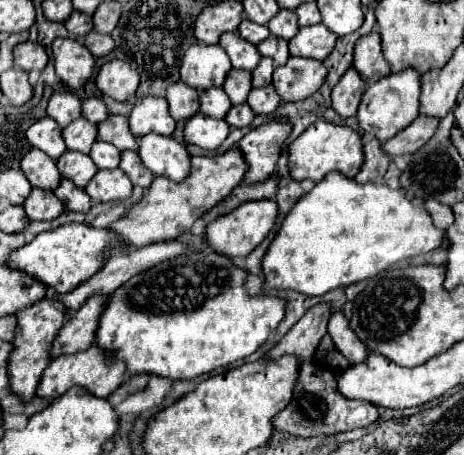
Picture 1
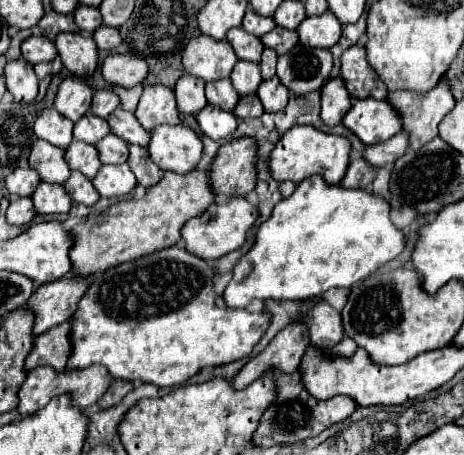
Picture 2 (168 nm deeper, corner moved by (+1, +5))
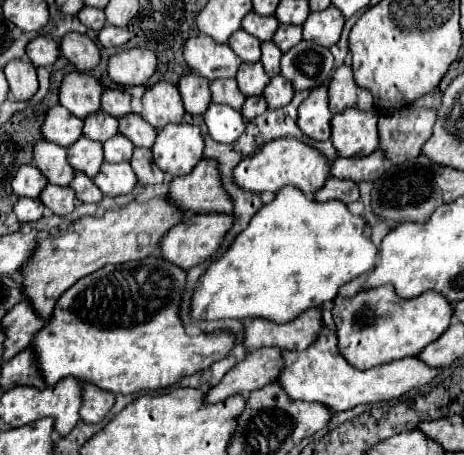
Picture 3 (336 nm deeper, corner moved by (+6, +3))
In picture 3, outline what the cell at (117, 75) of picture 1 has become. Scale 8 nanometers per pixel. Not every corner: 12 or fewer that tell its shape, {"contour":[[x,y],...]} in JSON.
{"contour":[[146,48],[118,50],[108,76],[118,86],[146,84],[156,56]]}

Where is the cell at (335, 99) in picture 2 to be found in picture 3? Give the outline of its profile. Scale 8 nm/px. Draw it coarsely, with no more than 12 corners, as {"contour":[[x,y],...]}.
{"contour":[[316,86],[300,104],[298,128],[328,140],[328,88]]}

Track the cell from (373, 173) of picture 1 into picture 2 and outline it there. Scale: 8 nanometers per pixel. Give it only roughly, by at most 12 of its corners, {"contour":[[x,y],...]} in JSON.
{"contour":[[363,158],[349,164],[339,186],[369,190],[377,168]]}

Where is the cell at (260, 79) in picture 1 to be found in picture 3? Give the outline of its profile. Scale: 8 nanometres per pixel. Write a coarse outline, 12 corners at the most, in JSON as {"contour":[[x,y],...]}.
{"contour":[[272,42],[262,44],[264,72],[274,78],[280,72],[282,52]]}

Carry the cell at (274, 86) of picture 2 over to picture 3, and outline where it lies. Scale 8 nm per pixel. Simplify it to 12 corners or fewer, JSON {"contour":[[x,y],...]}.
{"contour":[[274,76],[264,88],[268,108],[282,108],[292,100],[292,86]]}

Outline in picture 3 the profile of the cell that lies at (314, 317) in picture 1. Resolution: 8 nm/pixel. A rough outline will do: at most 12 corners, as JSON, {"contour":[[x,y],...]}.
{"contour":[[280,348],[248,352],[206,402],[222,402],[274,382],[284,368]]}

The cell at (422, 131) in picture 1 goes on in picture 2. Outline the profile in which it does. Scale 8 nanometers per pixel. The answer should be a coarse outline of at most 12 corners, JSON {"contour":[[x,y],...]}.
{"contour":[[399,132],[387,142],[361,152],[371,166],[393,164],[407,150],[407,134]]}

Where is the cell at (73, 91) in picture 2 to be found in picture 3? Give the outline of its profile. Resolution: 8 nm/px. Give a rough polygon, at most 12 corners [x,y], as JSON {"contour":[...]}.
{"contour":[[70,72],[58,98],[84,120],[100,108],[102,84],[92,74]]}

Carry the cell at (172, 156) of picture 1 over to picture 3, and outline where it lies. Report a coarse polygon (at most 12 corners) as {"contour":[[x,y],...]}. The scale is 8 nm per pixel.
{"contour":[[188,122],[158,130],[152,156],[162,172],[186,176],[204,138]]}

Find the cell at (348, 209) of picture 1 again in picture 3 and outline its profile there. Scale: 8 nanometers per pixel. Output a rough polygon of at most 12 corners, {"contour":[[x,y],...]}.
{"contour":[[282,188],[192,316],[288,322],[376,266],[366,220]]}

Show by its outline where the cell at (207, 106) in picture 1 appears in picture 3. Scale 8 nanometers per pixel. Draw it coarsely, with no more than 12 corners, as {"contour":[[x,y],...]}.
{"contour":[[236,80],[210,82],[212,102],[240,110],[246,96]]}

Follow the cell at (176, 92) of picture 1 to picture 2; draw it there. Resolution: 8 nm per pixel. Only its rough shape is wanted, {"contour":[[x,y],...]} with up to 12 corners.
{"contour":[[183,74],[177,80],[177,108],[195,114],[207,104],[205,82]]}

